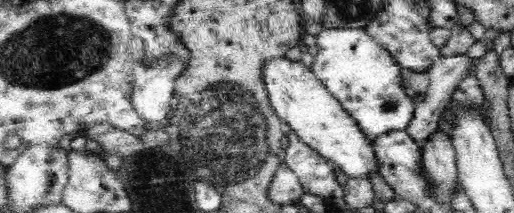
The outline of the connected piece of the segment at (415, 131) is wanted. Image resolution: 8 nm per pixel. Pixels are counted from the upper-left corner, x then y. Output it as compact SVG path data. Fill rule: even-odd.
M461 54L461 56L441 56L426 70L429 75L427 92L425 92L422 101L416 102L413 118L411 118L409 126L405 129L409 133L409 136L412 136L413 140L416 141L421 151L425 148L425 142L429 140L429 136L431 136L433 132L437 132L440 127L443 127L443 116L441 116L441 114L443 114L445 106L449 103L451 98L450 94L457 88L457 85L463 78L469 74L469 69L471 69L472 64L474 64L474 62L472 62L466 54Z

